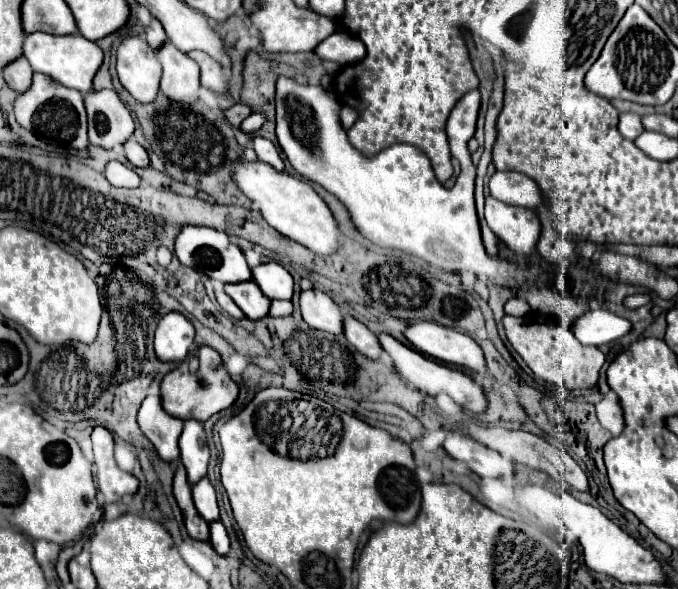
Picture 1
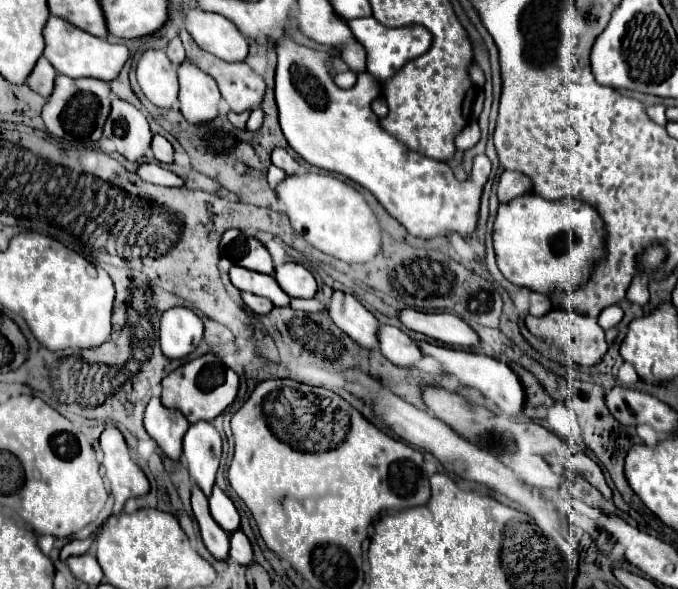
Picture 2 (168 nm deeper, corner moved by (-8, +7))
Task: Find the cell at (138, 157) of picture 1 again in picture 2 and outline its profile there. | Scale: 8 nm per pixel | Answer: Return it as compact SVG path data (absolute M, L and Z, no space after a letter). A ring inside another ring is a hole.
M154 135L154 137L152 137L150 149L152 149L154 157L156 157L160 163L172 163L174 149L172 149L172 145L168 143L168 139L164 139L162 135Z

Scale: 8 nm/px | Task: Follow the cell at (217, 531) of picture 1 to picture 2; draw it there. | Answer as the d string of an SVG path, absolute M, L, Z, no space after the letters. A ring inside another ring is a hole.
M240 529L230 533L230 557L240 565L248 565L252 561L252 547Z

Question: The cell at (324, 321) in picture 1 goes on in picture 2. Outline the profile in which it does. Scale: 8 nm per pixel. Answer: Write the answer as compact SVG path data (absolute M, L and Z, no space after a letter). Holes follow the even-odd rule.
M334 291L328 301L328 315L358 345L368 347L368 349L376 347L378 321L354 295Z

